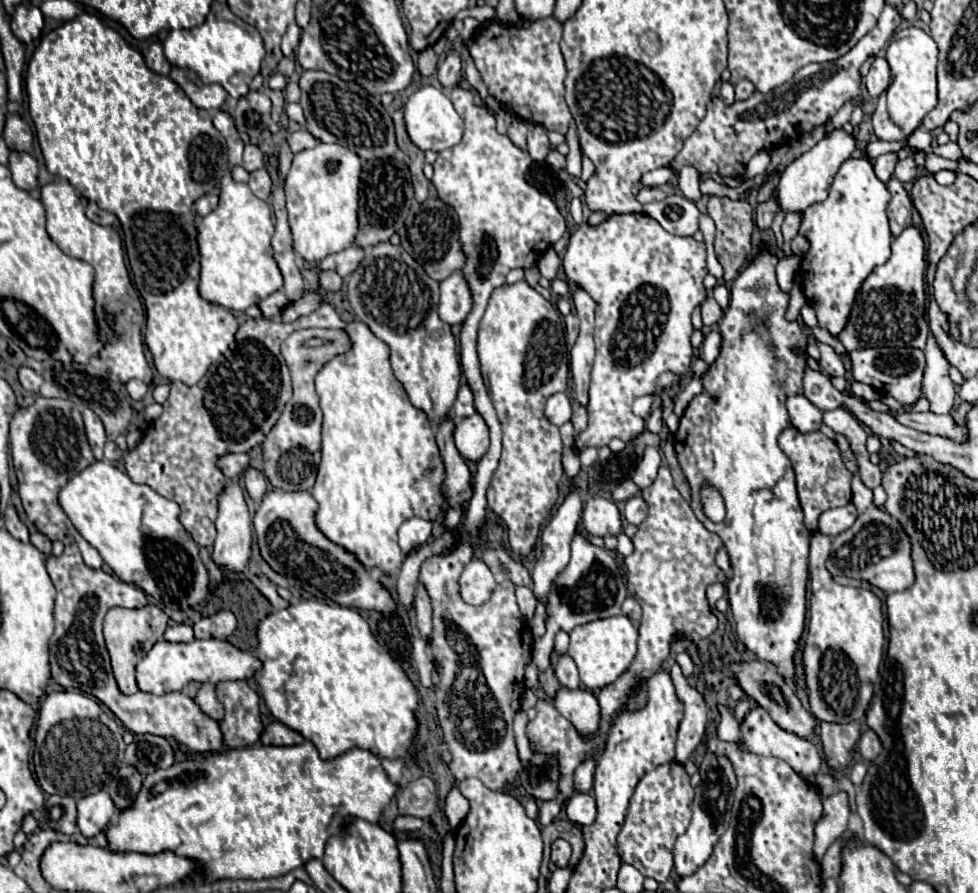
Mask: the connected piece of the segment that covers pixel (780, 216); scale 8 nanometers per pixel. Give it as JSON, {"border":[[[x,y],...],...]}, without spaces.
{"border":[[[779,209],[774,217],[771,229],[773,230],[776,238],[775,246],[782,246],[781,225],[785,219],[785,216],[786,213]]]}

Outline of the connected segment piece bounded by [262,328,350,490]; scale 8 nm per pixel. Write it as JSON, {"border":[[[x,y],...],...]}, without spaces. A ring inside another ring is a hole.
{"border":[[[322,328],[296,330],[282,342],[282,356],[292,374],[294,396],[286,404],[284,414],[280,416],[280,420],[276,422],[276,426],[272,428],[272,432],[266,436],[262,444],[264,474],[268,476],[274,488],[310,490],[314,486],[318,464],[320,464],[320,426],[322,426],[322,412],[320,412],[316,390],[314,390],[314,376],[334,354],[346,352],[348,346],[350,346],[350,340],[346,338],[344,330],[322,330]],[[314,336],[326,338],[328,342],[318,348],[304,348],[302,342]]]}

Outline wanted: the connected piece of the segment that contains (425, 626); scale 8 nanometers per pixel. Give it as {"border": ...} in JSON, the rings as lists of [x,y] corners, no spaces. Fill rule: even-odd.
{"border":[[[418,584],[418,588],[416,588],[414,610],[416,610],[418,632],[426,640],[432,634],[432,604],[430,604],[430,596],[422,584]]]}

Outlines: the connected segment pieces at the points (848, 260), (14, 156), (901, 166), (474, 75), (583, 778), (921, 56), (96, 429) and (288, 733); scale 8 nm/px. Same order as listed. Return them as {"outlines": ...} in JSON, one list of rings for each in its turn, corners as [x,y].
{"outlines":[[[[848,158],[834,176],[828,198],[804,210],[800,234],[808,238],[810,250],[800,264],[802,288],[818,316],[818,324],[832,336],[842,332],[850,306],[854,304],[854,294],[858,286],[862,286],[862,278],[866,278],[874,266],[890,258],[892,234],[886,216],[888,202],[890,192],[874,174],[870,160]]],[[[12,152],[10,154],[10,172],[14,184],[26,192],[38,188],[38,164],[32,154],[26,152]]],[[[904,158],[898,162],[896,170],[894,170],[894,176],[900,180],[900,182],[910,182],[916,178],[916,164],[912,158]]],[[[464,42],[464,48],[462,48],[462,60],[464,60],[464,72],[466,72],[466,80],[480,92],[480,96],[482,98],[486,98],[488,96],[488,90],[486,90],[486,86],[480,82],[480,76],[478,76],[478,72],[476,72],[476,68],[472,66],[472,62],[470,62],[470,56],[468,56],[468,46],[466,46],[468,42]]],[[[584,760],[582,766],[576,770],[574,774],[574,782],[576,782],[576,792],[590,792],[592,790],[592,780],[594,780],[594,766],[596,760]]],[[[910,26],[894,32],[886,48],[886,60],[892,68],[892,82],[884,94],[880,94],[878,106],[872,114],[874,134],[880,140],[902,140],[906,134],[914,132],[922,118],[936,106],[936,60],[938,60],[938,46],[930,34],[924,30]]],[[[84,408],[82,410],[82,416],[84,416],[84,424],[86,424],[86,436],[88,436],[88,442],[90,442],[90,448],[96,456],[96,460],[104,460],[104,444],[106,444],[106,432],[104,432],[104,426],[102,422],[98,422],[98,416],[90,410],[90,408]]],[[[270,722],[264,732],[262,732],[262,744],[272,744],[272,746],[294,746],[294,744],[302,744],[304,736],[288,726],[284,726],[282,722]]]]}

